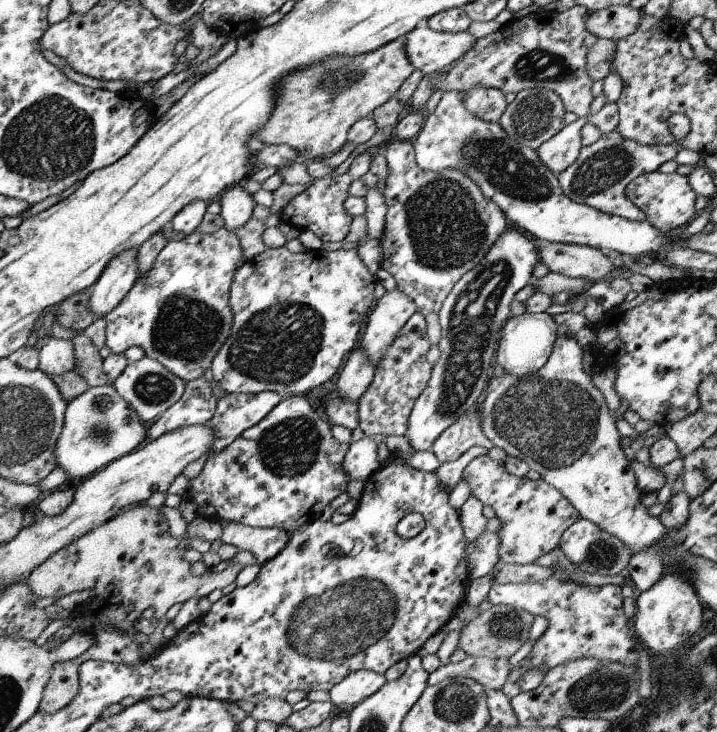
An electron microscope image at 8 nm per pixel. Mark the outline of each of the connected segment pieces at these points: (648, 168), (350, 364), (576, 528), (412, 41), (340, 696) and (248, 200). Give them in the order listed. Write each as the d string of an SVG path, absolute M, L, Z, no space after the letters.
M613 130L609 134L600 135L594 143L582 146L577 158L556 176L561 192L569 200L628 221L641 222L644 214L624 195L625 185L640 174L657 171L658 166L670 161L677 150L677 144L641 145L621 138L621 135Z
M353 347L337 372L337 388L335 395L341 398L359 401L361 393L373 378L374 368L366 354L359 348Z
M583 518L576 520L561 533L558 548L571 564L579 567L579 570L599 574L599 576L624 573L632 555L630 548L626 547L617 537L607 534L596 524Z
M421 19L413 30L407 31L403 38L409 64L423 75L459 60L475 42L467 31L442 33L431 30L425 19Z
M367 669L350 672L328 690L329 701L335 708L341 704L354 707L373 694L385 681L382 674Z
M243 182L230 185L219 196L219 216L223 219L224 227L230 231L247 222L255 205L252 194L247 193L242 186Z

